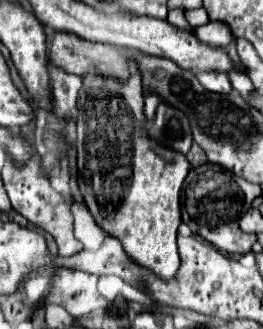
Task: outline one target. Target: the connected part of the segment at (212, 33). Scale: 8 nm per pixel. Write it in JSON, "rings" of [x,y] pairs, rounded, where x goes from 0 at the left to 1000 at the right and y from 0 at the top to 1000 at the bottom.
{"rings":[[[802,61],[795,70],[741,85],[738,100],[768,128],[848,146],[863,143],[890,116],[875,85],[829,61]]]}

